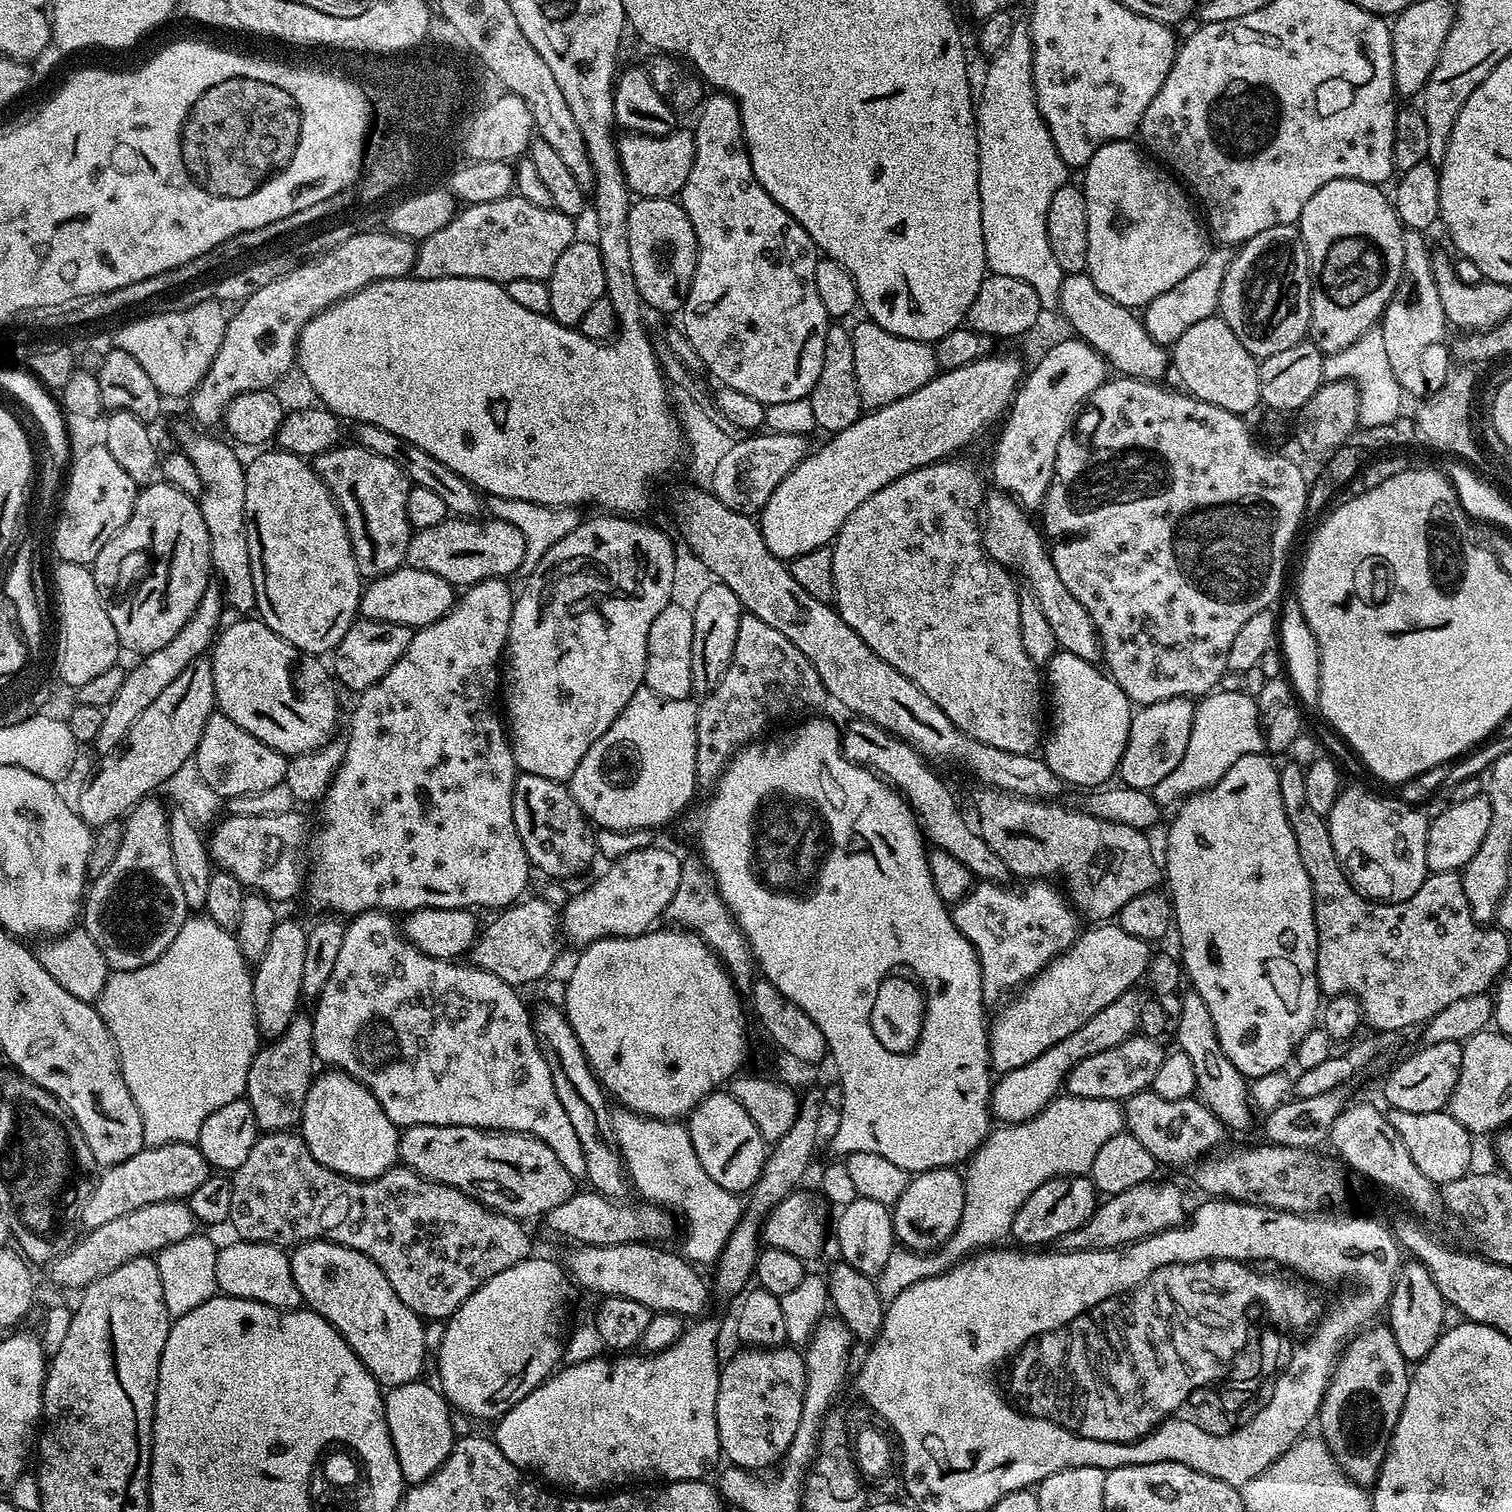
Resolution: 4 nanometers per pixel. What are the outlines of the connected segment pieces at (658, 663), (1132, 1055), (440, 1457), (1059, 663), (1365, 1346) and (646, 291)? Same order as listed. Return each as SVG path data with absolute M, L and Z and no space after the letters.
M670 602L654 618L646 642L646 670L643 687L662 698L686 700L693 695L692 690L692 647L694 646L694 622L691 607Z
M1137 1034L1110 1050L1079 1060L1066 1077L1067 1095L1123 1102L1134 1094L1151 1089L1154 1074L1158 1074L1158 1066L1162 1066L1166 1055L1162 1044L1159 1039Z
M426 1380L414 1383L404 1383L385 1393L384 1413L386 1414L387 1428L390 1430L391 1441L394 1442L395 1454L398 1455L399 1469L407 1485L420 1484L440 1468L442 1462L449 1457L456 1441L454 1426L452 1424L452 1408L440 1390Z
M1063 650L1056 651L1047 662L1046 688L1046 696L1050 701L1050 723L1042 744L1042 759L1065 785L1077 784L1083 790L1096 790L1107 785L1111 781L1108 779L1119 773L1122 754L1126 750L1134 711L1132 701L1103 667Z
M1384 1322L1357 1332L1345 1344L1340 1359L1336 1361L1336 1369L1332 1372L1332 1379L1328 1381L1328 1389L1320 1403L1318 1432L1338 1466L1356 1484L1371 1486L1376 1482L1376 1476L1380 1472L1388 1449L1388 1440L1392 1436L1394 1426L1398 1422L1398 1414L1402 1410L1402 1402L1406 1402L1409 1375L1409 1361L1405 1360L1402 1350L1398 1350L1398 1342L1394 1342L1392 1329Z
M640 198L628 212L627 226L630 263L634 266L634 282L638 282L641 301L656 312L679 313L688 297L696 265L696 235L684 207L672 198Z

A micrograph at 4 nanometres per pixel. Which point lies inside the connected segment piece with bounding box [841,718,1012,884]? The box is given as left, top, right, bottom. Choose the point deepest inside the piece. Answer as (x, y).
(944, 827)

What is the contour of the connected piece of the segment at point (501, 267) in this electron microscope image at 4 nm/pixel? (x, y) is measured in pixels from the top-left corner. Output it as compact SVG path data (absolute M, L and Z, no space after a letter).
M518 194L498 202L469 204L461 207L442 230L419 241L414 276L418 280L478 278L507 282L514 278L538 278L547 281L558 258L562 258L562 250L577 239L576 224L565 212L534 206L534 202L526 202Z

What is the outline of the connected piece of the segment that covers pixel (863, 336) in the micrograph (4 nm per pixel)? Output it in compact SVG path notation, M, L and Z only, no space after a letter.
M861 320L861 324L850 328L854 346L854 378L858 378L861 409L875 410L890 402L898 402L898 398L914 394L914 390L926 386L926 382L937 376L936 350L931 343L902 338L882 330L882 326L872 320Z

